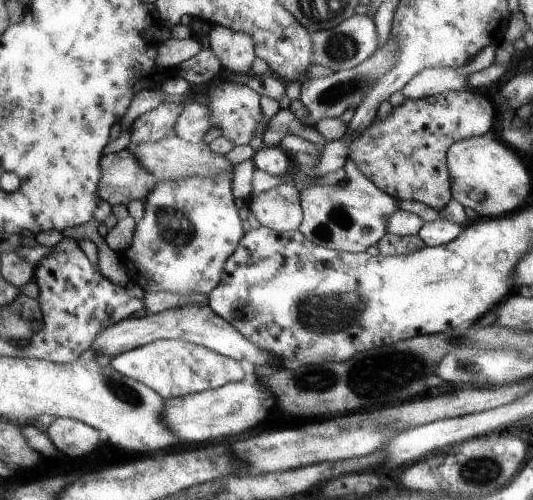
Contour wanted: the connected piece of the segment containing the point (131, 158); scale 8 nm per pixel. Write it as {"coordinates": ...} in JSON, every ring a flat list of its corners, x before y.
{"coordinates":[[131,147,105,155,102,167,104,178,100,184,100,193,114,207,147,200,161,182,159,177,142,165]]}

